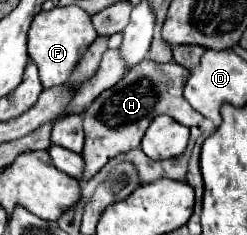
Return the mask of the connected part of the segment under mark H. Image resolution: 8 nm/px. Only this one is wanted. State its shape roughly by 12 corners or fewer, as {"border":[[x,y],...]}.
{"border":[[145,58],[83,114],[85,174],[135,150],[155,116],[203,116],[189,70]]}

